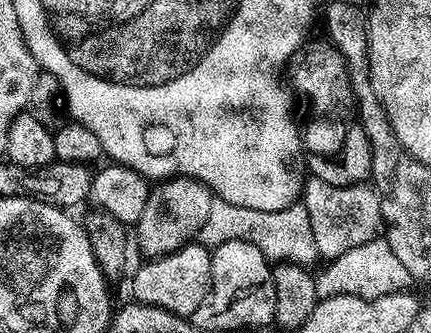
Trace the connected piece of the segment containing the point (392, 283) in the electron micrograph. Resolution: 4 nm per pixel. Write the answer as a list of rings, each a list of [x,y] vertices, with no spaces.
[[[382,236],[367,241],[361,247],[352,248],[342,256],[331,259],[320,274],[315,277],[317,299],[329,299],[330,296],[352,295],[360,299],[377,299],[378,296],[392,295],[407,291],[412,284],[409,272],[395,256],[389,242]]]

